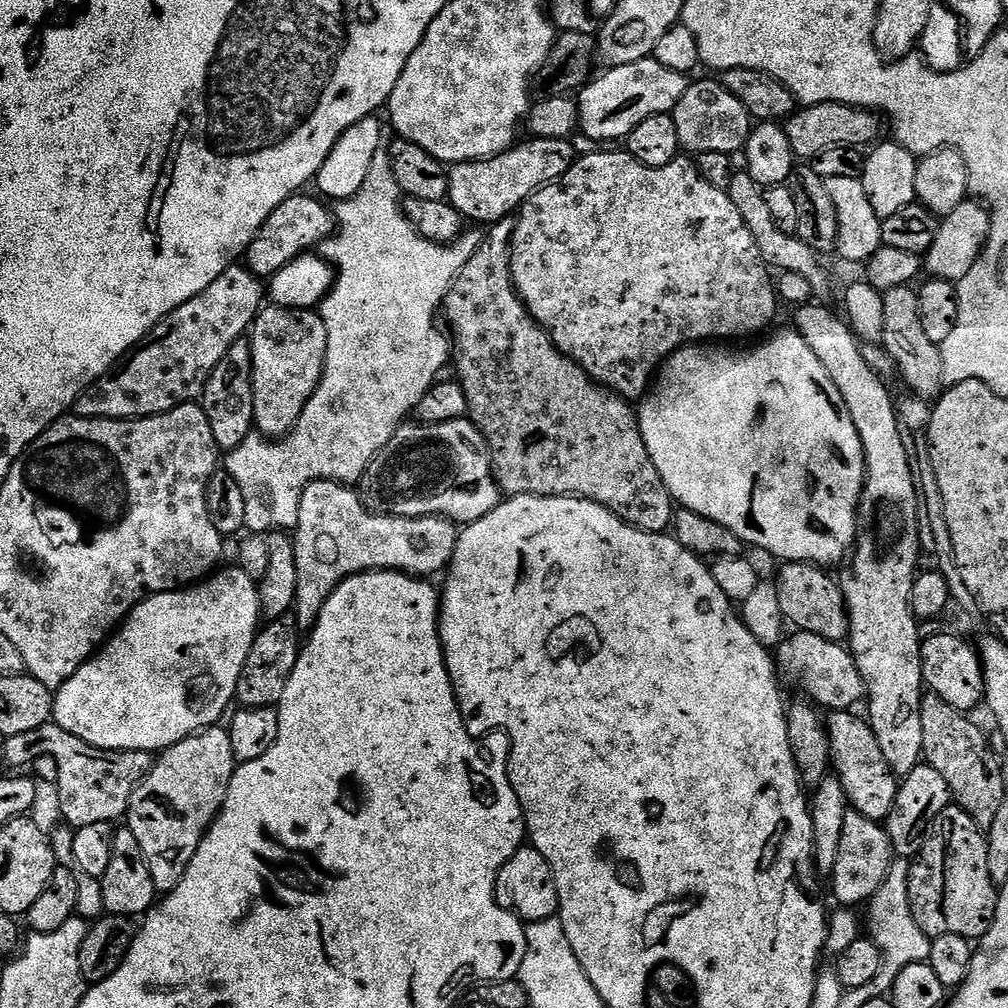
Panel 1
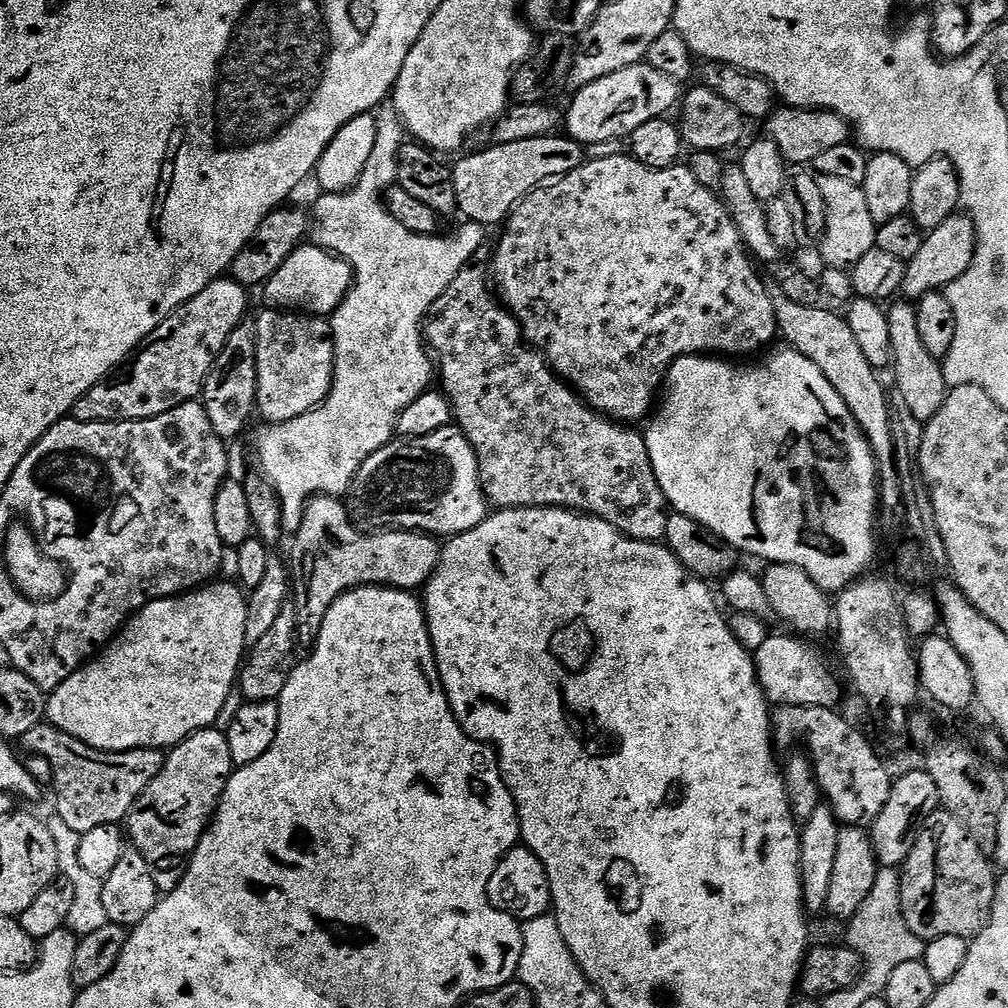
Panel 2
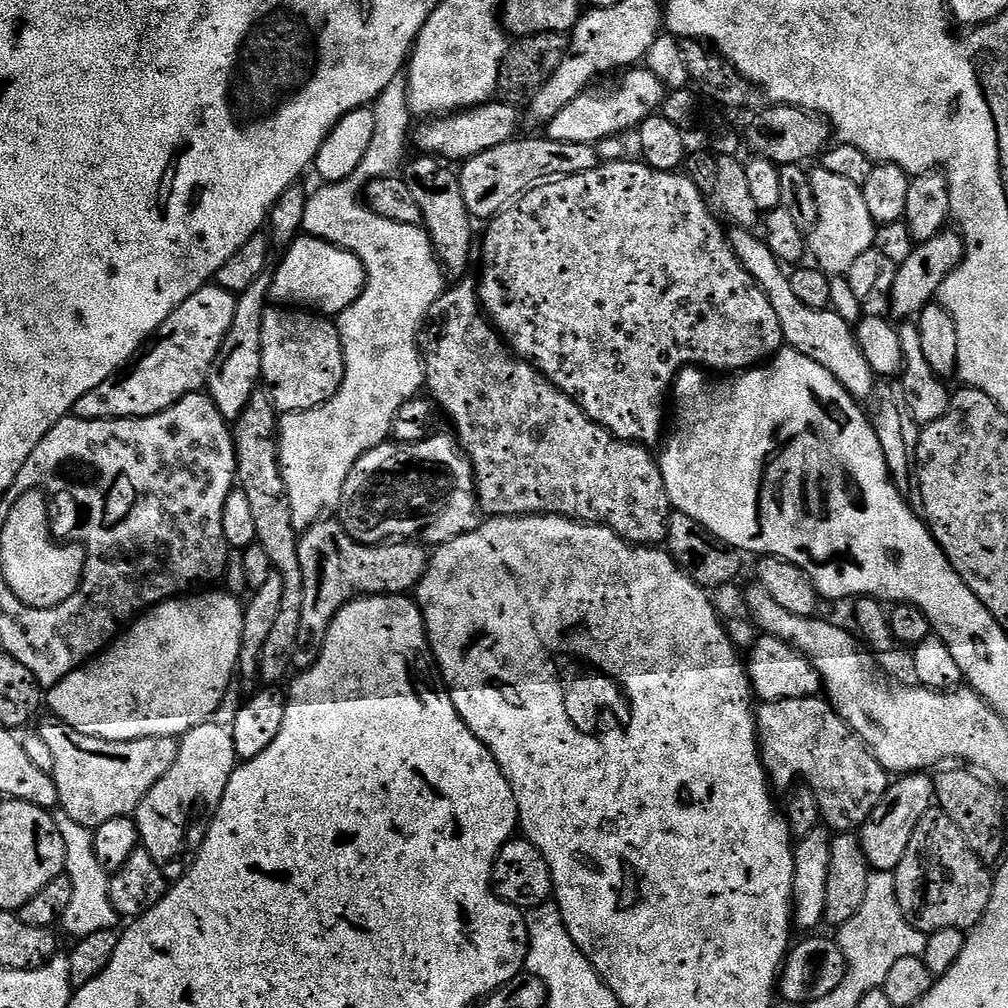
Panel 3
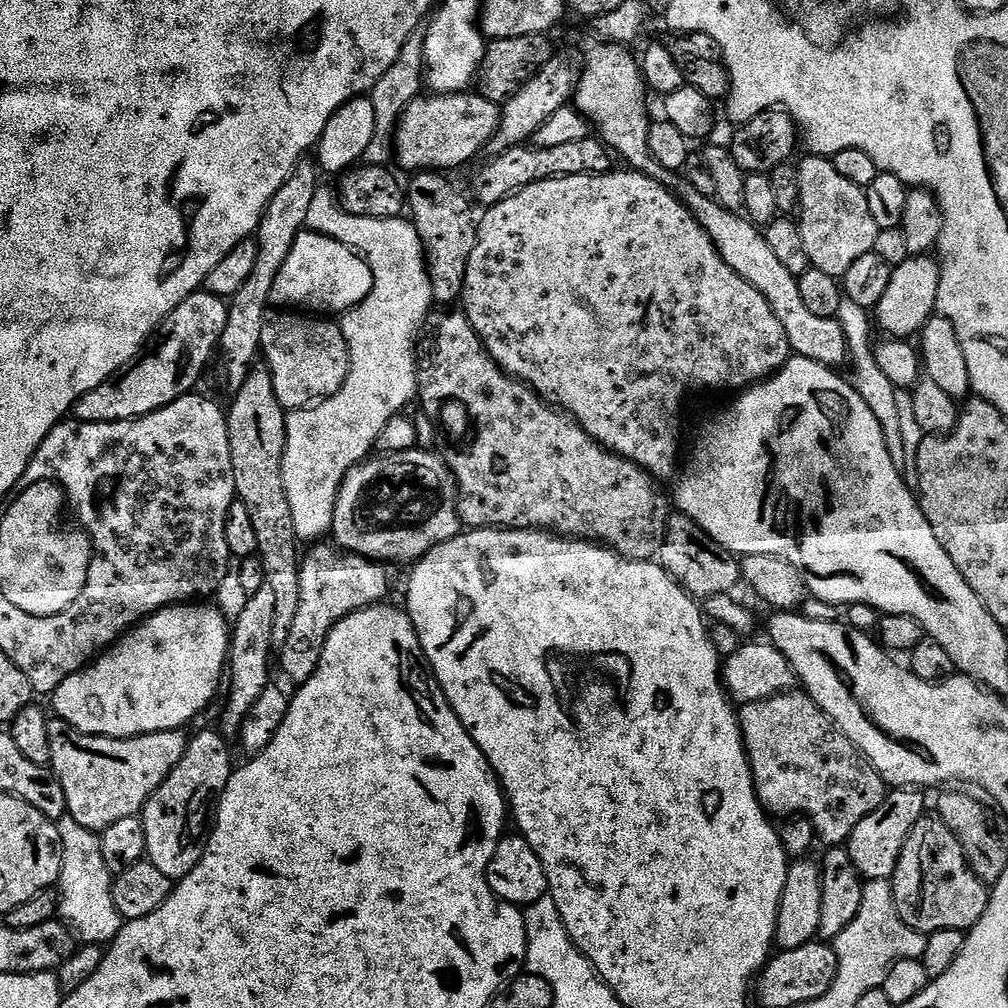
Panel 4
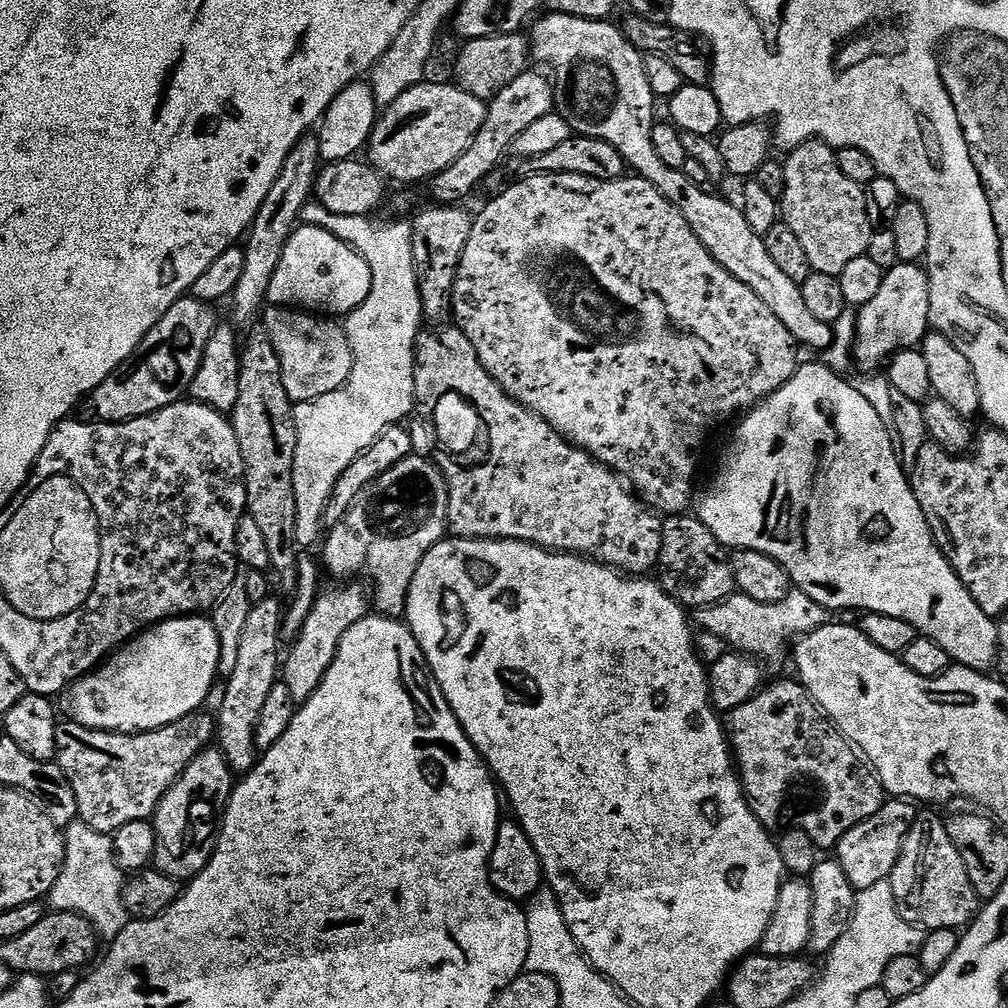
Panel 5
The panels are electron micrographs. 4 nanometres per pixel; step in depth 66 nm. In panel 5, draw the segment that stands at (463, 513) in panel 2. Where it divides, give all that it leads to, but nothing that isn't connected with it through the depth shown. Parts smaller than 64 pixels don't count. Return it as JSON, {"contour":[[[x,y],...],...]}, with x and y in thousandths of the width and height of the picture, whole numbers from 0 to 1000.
{"contour":[[[404,452],[399,458],[395,458],[393,462],[383,466],[374,476],[367,478],[363,484],[355,490],[353,496],[349,499],[349,504],[337,515],[337,519],[328,521],[326,528],[329,529],[326,530],[325,537],[323,537],[324,532],[320,537],[320,540],[322,539],[321,556],[319,554],[320,563],[322,564],[325,563],[333,571],[341,571],[337,573],[360,573],[362,576],[369,575],[369,583],[373,586],[373,595],[371,591],[372,606],[379,611],[388,611],[390,613],[400,612],[405,601],[407,577],[411,573],[411,569],[415,565],[419,554],[431,541],[436,540],[438,536],[441,535],[442,529],[444,528],[444,483],[440,478],[440,472],[438,471],[437,465],[433,463],[428,455],[420,452]]]}

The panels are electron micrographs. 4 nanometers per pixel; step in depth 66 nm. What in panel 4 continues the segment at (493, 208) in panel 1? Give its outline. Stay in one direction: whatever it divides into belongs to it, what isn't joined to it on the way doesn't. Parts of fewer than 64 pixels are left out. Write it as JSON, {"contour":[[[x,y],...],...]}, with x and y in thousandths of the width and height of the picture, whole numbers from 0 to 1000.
{"contour":[[[586,134],[559,145],[507,147],[502,149],[502,153],[481,158],[481,163],[468,175],[466,194],[473,203],[477,202],[477,207],[483,208],[507,194],[515,187],[521,187],[530,181],[549,179],[555,175],[595,175],[598,171],[606,171],[609,167],[607,159],[609,160],[609,155],[603,144]]]}

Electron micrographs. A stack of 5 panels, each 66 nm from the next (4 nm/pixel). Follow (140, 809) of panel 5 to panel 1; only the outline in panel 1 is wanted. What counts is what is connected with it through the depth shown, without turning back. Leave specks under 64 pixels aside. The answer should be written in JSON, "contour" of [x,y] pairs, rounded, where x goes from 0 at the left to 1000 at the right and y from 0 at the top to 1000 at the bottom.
{"contour":[[[55,716],[43,718],[38,724],[30,724],[26,728],[14,728],[7,731],[4,737],[4,754],[12,758],[16,750],[52,750],[54,756],[58,756],[58,776],[55,781],[60,785],[60,806],[64,810],[66,816],[72,822],[81,819],[93,819],[93,815],[105,815],[111,817],[115,813],[122,811],[127,804],[127,797],[133,788],[133,784],[143,775],[147,765],[153,757],[152,747],[149,746],[110,746],[107,742],[95,742],[92,738],[81,736],[73,728],[62,724]]]}

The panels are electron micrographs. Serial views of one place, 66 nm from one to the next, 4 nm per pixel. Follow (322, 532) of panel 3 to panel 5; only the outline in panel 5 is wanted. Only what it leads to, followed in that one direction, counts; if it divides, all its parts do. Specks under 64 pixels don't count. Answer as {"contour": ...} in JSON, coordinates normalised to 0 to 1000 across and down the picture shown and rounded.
{"contour":[[[341,577],[338,583],[329,583],[326,587],[318,586],[311,597],[311,603],[304,612],[304,617],[289,636],[290,644],[280,655],[280,678],[288,684],[288,692],[292,692],[295,700],[303,698],[315,685],[323,665],[327,663],[333,645],[337,640],[339,629],[351,621],[360,611],[366,610],[367,595],[361,592],[362,580],[357,577]]]}

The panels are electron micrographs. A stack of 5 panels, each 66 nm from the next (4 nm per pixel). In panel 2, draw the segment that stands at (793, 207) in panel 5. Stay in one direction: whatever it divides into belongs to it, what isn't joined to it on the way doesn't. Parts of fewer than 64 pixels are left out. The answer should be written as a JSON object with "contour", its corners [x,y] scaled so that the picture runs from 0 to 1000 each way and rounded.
{"contour":[[[813,175],[812,186],[815,188],[815,196],[819,196],[819,228],[817,229],[817,235],[812,239],[813,254],[818,258],[816,261],[822,266],[844,268],[851,260],[851,256],[863,252],[863,248],[869,245],[869,228],[871,224],[867,220],[867,216],[863,216],[863,208],[859,204],[859,192],[854,184],[839,181],[835,177]]]}

